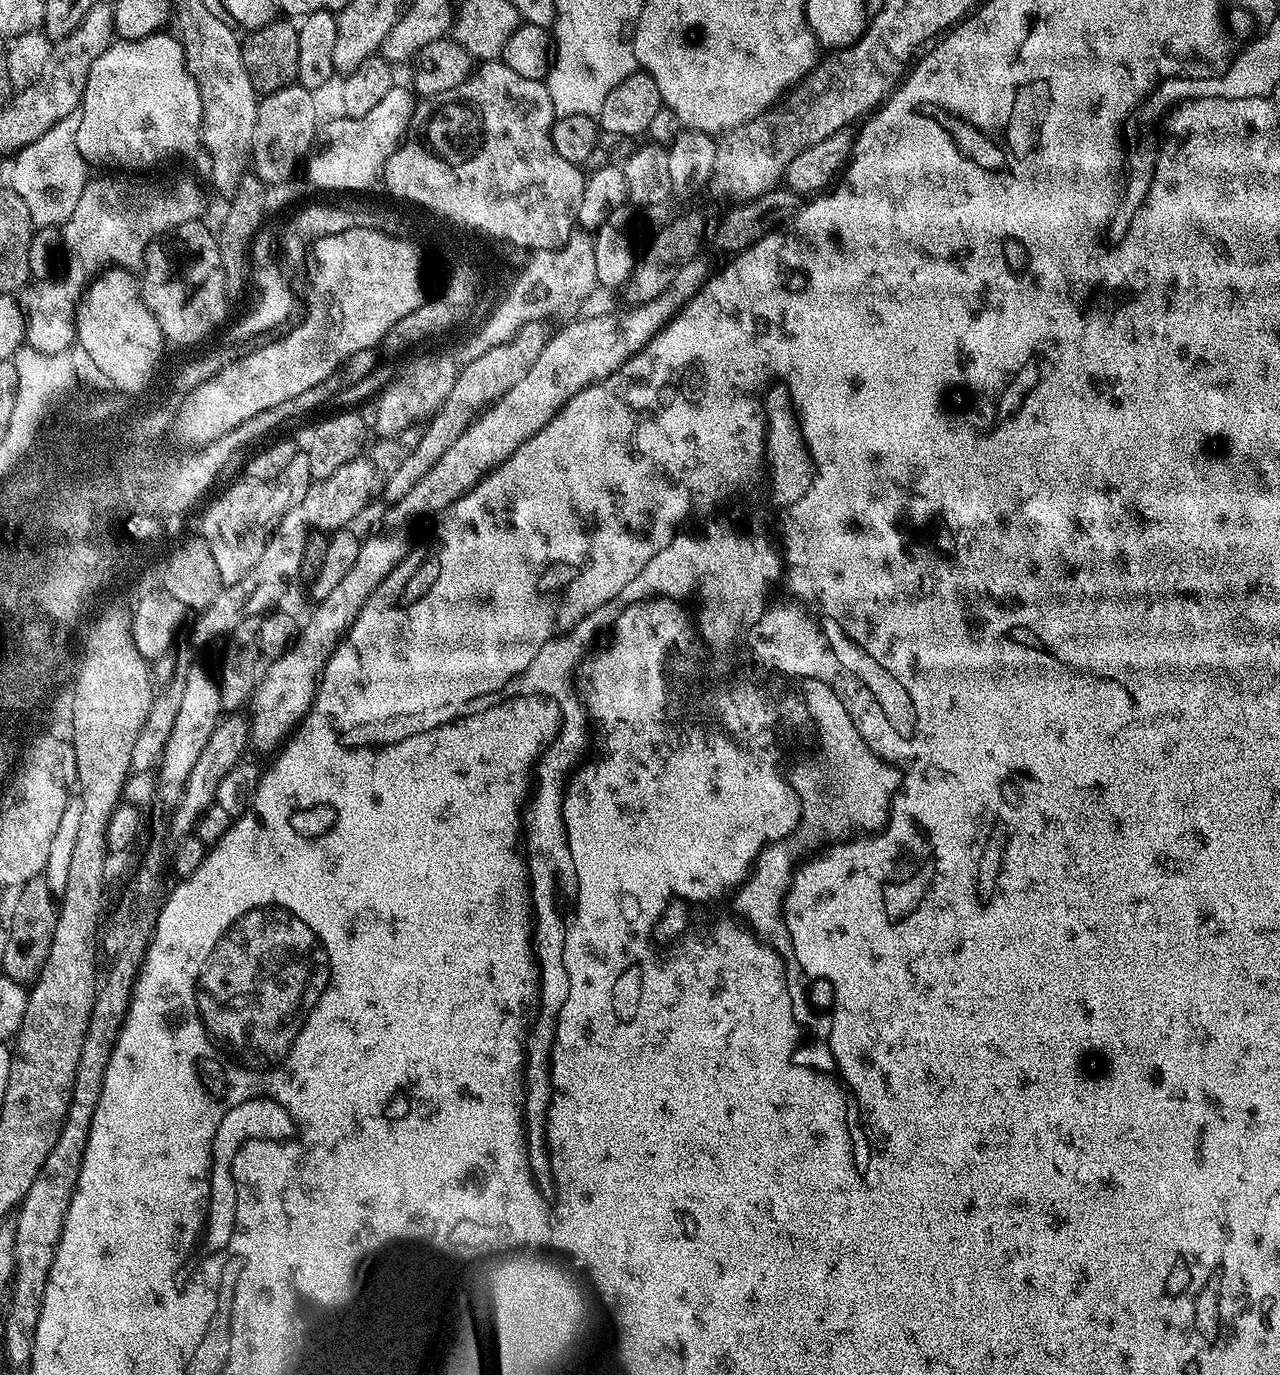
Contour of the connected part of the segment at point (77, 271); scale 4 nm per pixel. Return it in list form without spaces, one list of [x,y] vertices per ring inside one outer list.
[[[62,228],[61,233],[62,258],[65,260],[63,276],[35,279],[21,289],[18,298],[24,309],[27,345],[42,354],[50,355],[65,353],[68,350],[66,348],[75,343],[76,307],[87,288],[89,277],[96,274],[92,268],[84,268],[84,264],[80,264],[84,256],[76,256],[76,252],[72,252],[72,244],[63,244],[68,241],[67,230]]]

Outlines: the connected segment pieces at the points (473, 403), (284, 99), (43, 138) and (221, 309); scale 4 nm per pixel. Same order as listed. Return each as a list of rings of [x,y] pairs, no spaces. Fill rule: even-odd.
[[[543,320],[523,324],[516,334],[506,342],[486,350],[485,353],[474,358],[473,361],[465,363],[457,371],[454,390],[450,390],[450,394],[446,394],[446,402],[442,402],[440,409],[423,425],[418,438],[418,446],[414,446],[410,456],[385,482],[382,491],[383,498],[388,499],[388,502],[401,500],[426,475],[430,466],[434,466],[434,462],[438,462],[438,458],[442,458],[442,454],[446,454],[446,450],[450,450],[450,446],[454,446],[458,434],[462,434],[462,430],[468,424],[472,423],[489,404],[492,404],[502,394],[506,394],[506,390],[511,390],[521,378],[526,378],[530,366],[534,366],[534,362],[538,362],[538,354],[542,354],[542,350],[546,346],[550,335],[548,327],[549,325]]]
[[[291,84],[282,90],[269,92],[259,99],[254,131],[251,134],[250,164],[253,173],[265,185],[289,181],[293,177],[291,174],[298,160],[302,160],[305,153],[313,147],[318,132],[318,108],[315,100],[315,95],[299,84]]]
[[[79,111],[66,114],[46,134],[42,134],[34,142],[30,142],[25,148],[15,153],[16,161],[12,164],[12,180],[10,187],[26,202],[30,209],[30,218],[33,225],[39,227],[50,227],[52,225],[62,226],[72,213],[72,204],[78,198],[82,198],[82,190],[87,186],[90,179],[90,166],[78,154],[76,135],[78,134]],[[36,188],[41,188],[44,193],[40,197],[32,196]],[[53,192],[56,196],[51,196]]]
[[[203,219],[182,222],[182,226],[173,228],[162,242],[153,242],[144,250],[140,296],[157,320],[163,339],[168,342],[196,344],[206,339],[228,312],[230,293],[221,283],[220,241],[217,233],[213,229],[211,232],[204,223]]]

